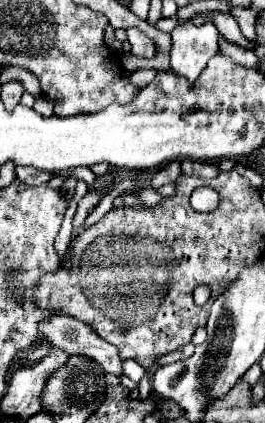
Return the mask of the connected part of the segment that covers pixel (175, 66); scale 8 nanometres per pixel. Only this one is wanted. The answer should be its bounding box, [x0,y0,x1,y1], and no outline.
[171,21,219,81]

